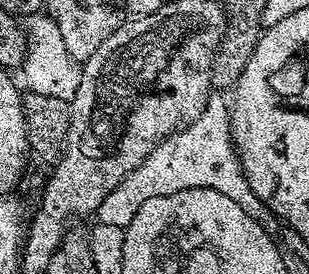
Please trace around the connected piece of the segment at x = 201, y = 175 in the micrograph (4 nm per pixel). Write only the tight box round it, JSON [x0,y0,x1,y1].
[96,92,283,235]

